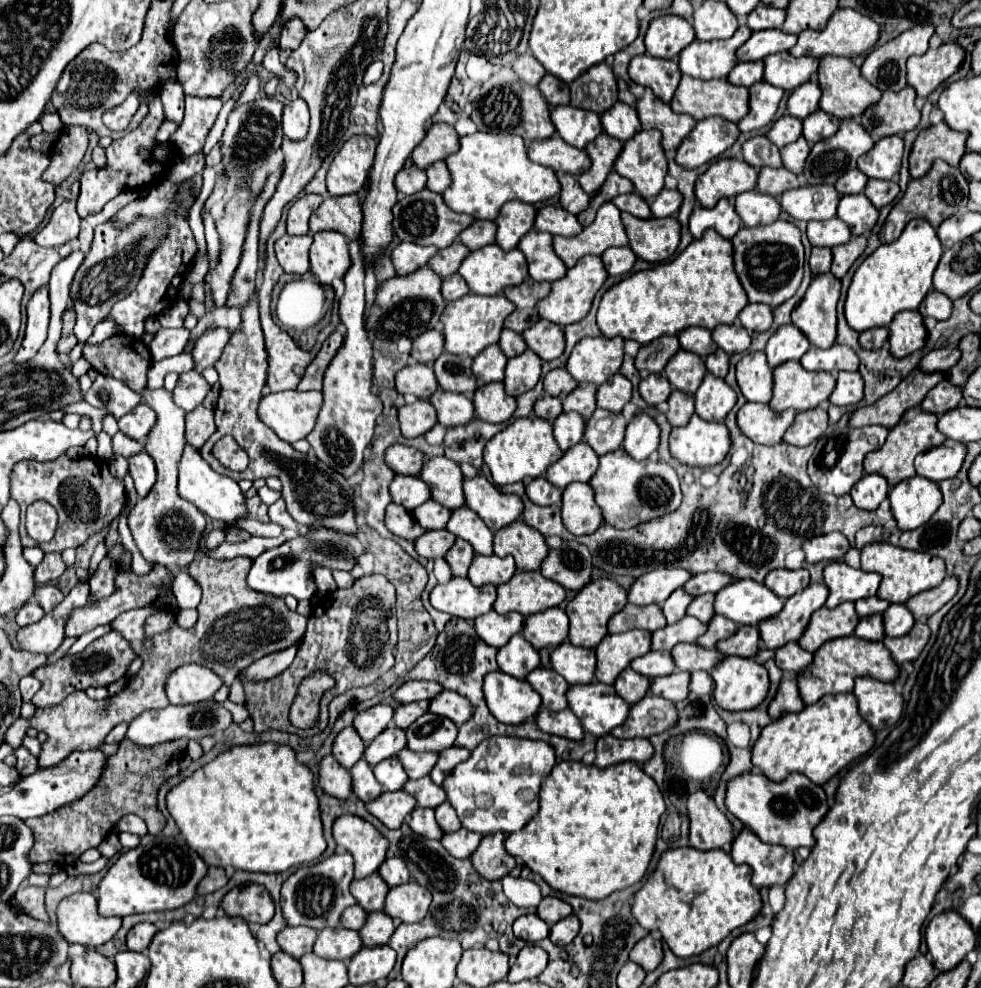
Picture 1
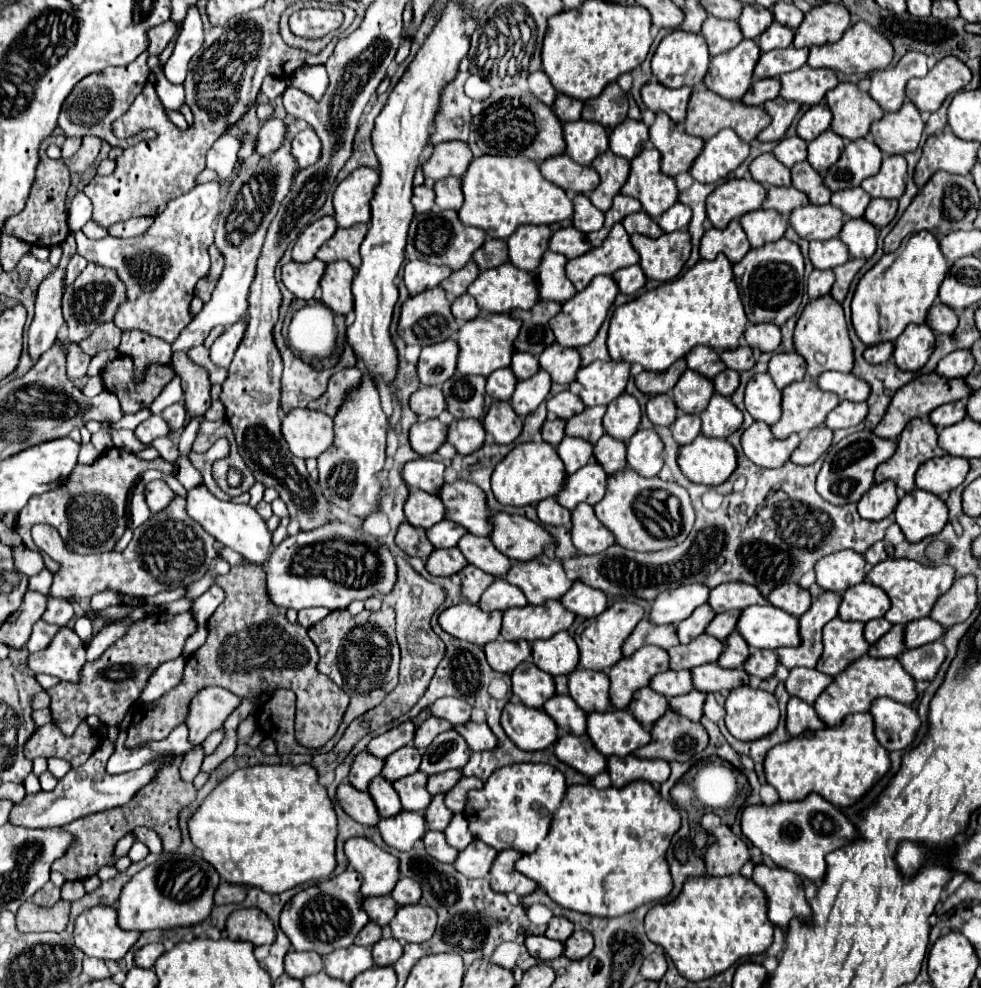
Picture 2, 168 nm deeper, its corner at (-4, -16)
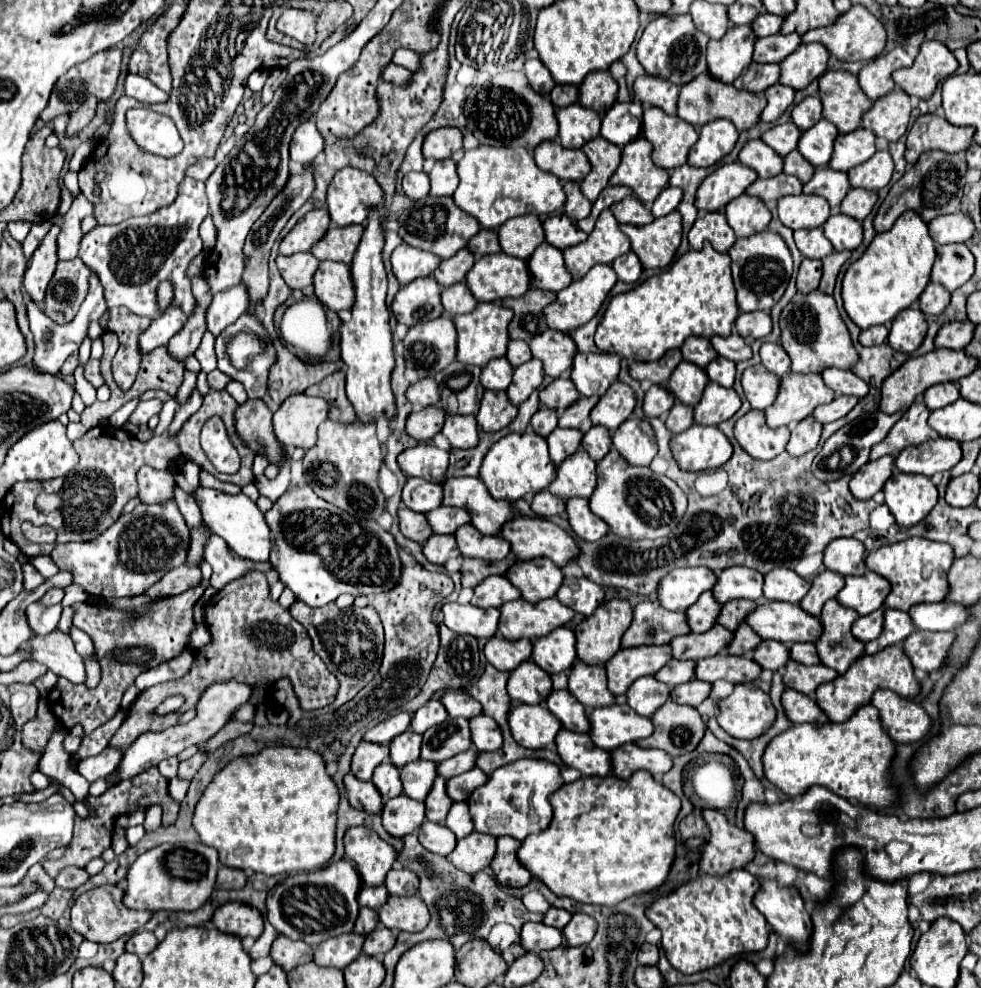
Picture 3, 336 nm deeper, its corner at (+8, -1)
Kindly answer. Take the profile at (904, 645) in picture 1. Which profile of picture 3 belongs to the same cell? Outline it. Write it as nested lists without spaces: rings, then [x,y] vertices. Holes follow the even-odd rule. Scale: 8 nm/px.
[[[914,631],[904,641],[904,651],[910,657],[914,669],[932,673],[948,663],[948,655],[954,639],[956,639],[954,631],[946,631],[946,633]]]

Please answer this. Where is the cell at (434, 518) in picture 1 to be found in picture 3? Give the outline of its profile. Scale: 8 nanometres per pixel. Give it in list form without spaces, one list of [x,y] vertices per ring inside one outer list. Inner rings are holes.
[[[438,507],[430,513],[426,513],[428,523],[432,525],[434,533],[446,533],[446,535],[454,535],[458,527],[470,523],[470,515],[460,509],[460,507]]]

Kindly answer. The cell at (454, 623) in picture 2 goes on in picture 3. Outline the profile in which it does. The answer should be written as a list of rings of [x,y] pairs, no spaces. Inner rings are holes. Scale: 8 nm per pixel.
[[[446,603],[442,605],[444,623],[448,629],[464,635],[472,635],[478,639],[490,639],[498,633],[498,609],[480,609],[474,605]]]

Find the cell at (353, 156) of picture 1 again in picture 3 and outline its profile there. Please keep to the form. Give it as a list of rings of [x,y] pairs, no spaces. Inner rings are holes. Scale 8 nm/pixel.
[[[346,167],[338,171],[328,187],[328,211],[332,217],[332,223],[336,227],[348,227],[348,225],[362,225],[368,219],[370,209],[378,207],[384,201],[384,191],[376,183],[376,179],[364,171]]]

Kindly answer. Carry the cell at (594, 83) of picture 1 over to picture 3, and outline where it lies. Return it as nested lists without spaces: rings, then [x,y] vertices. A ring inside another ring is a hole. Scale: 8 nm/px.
[[[594,71],[582,81],[578,101],[602,117],[616,103],[616,95],[618,83],[612,79],[610,71]]]

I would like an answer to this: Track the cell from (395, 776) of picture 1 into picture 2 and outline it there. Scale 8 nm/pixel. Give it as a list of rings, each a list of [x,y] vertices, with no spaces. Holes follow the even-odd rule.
[[[414,772],[412,776],[404,776],[396,782],[392,782],[396,794],[400,796],[400,802],[402,802],[404,810],[422,812],[430,804],[432,796],[426,790],[426,780],[428,780],[426,774]]]

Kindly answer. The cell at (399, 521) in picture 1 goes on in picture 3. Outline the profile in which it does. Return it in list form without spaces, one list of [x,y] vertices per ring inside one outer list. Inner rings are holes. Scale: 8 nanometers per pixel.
[[[402,505],[398,511],[398,517],[400,517],[400,531],[404,537],[424,545],[428,541],[428,537],[432,535],[432,527],[428,525],[426,515],[416,513],[416,511]]]

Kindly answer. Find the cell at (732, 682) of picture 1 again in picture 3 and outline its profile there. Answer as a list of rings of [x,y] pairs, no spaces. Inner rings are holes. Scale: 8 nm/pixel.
[[[750,683],[734,685],[734,693],[722,699],[718,707],[720,727],[736,739],[758,739],[776,721],[770,695]]]

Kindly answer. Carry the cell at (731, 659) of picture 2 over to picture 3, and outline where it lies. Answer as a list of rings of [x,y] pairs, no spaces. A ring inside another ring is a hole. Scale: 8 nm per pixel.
[[[740,625],[734,631],[734,641],[728,645],[728,653],[730,655],[750,655],[756,645],[760,645],[762,637],[756,635],[752,629],[748,629],[748,625]]]

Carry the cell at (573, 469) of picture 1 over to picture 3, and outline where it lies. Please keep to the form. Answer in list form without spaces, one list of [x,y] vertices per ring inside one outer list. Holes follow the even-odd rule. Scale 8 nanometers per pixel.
[[[576,451],[558,467],[558,475],[550,485],[556,497],[590,497],[596,489],[596,461],[586,451]]]

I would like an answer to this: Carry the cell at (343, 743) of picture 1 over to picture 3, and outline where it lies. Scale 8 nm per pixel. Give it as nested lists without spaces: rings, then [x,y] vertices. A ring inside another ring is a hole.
[[[362,741],[362,743],[356,747],[354,759],[352,759],[352,773],[354,773],[358,779],[362,779],[362,781],[370,781],[374,769],[376,769],[384,759],[388,759],[388,753],[390,753],[390,747],[388,747],[388,745],[376,745],[376,743],[366,743],[366,741]]]

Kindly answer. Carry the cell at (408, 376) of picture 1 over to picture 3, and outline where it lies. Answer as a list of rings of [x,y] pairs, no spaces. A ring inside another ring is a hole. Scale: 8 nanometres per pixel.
[[[426,377],[422,381],[418,381],[416,385],[412,385],[408,391],[406,391],[406,397],[410,403],[414,405],[422,405],[422,407],[428,407],[428,405],[436,405],[440,401],[440,393],[438,393],[438,385],[434,379]]]

